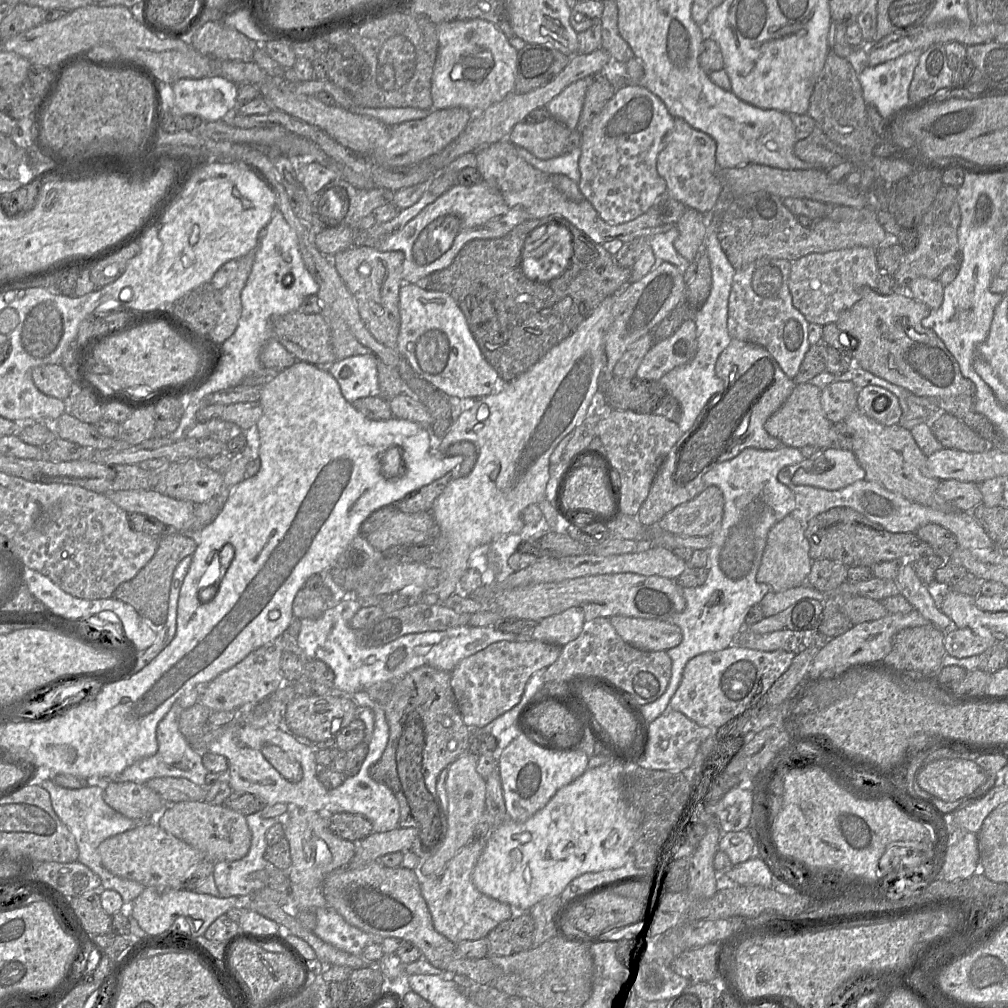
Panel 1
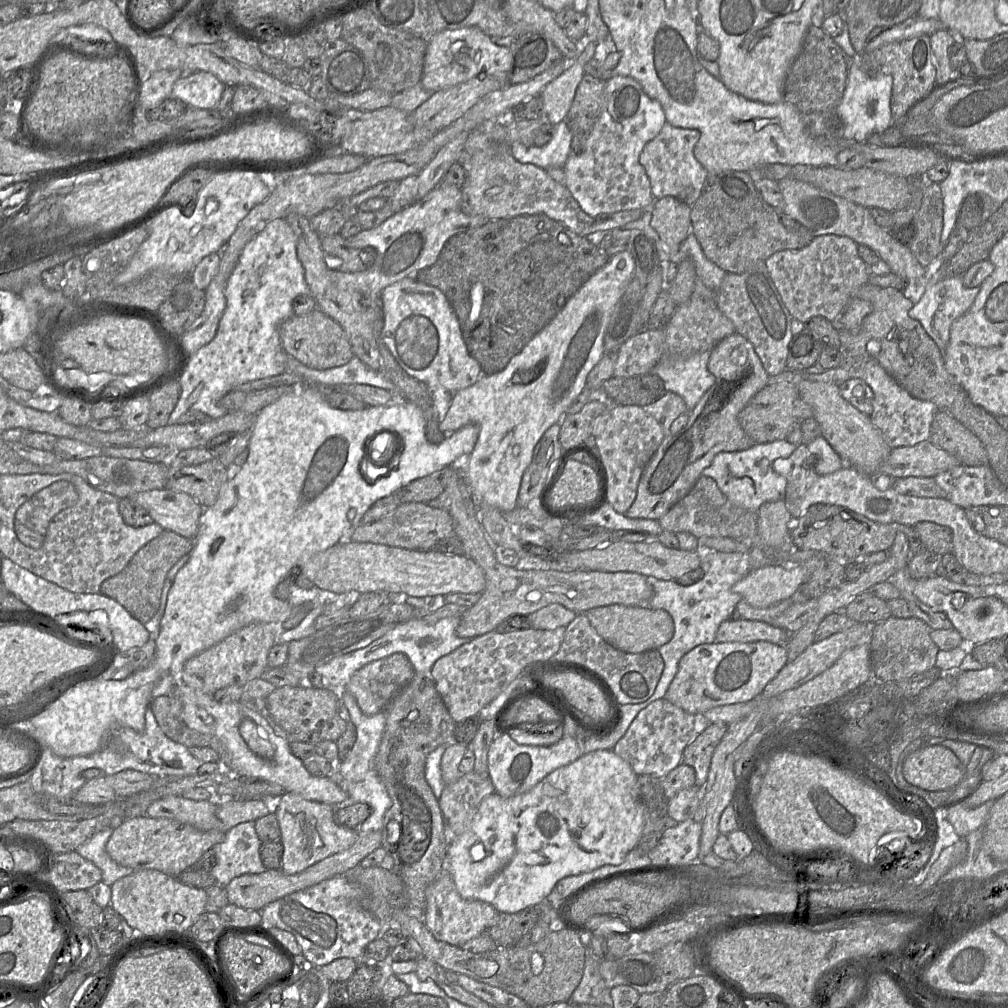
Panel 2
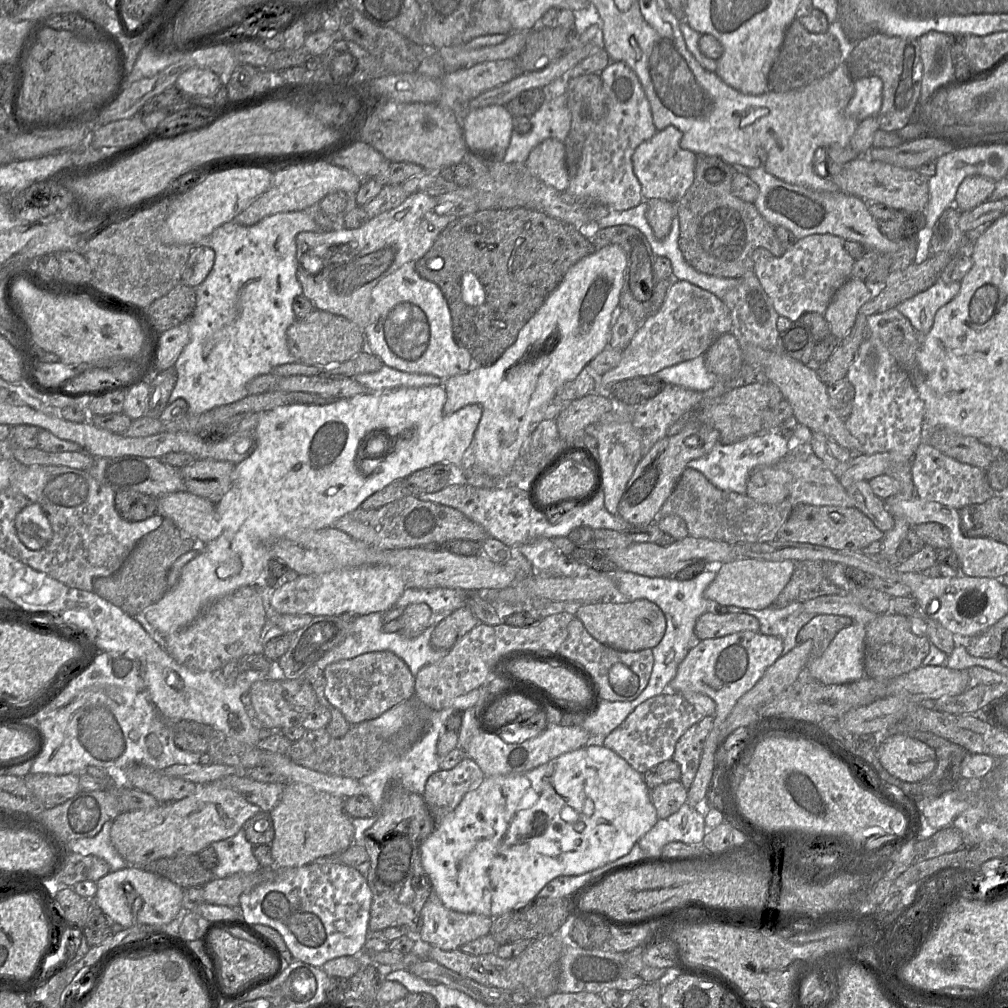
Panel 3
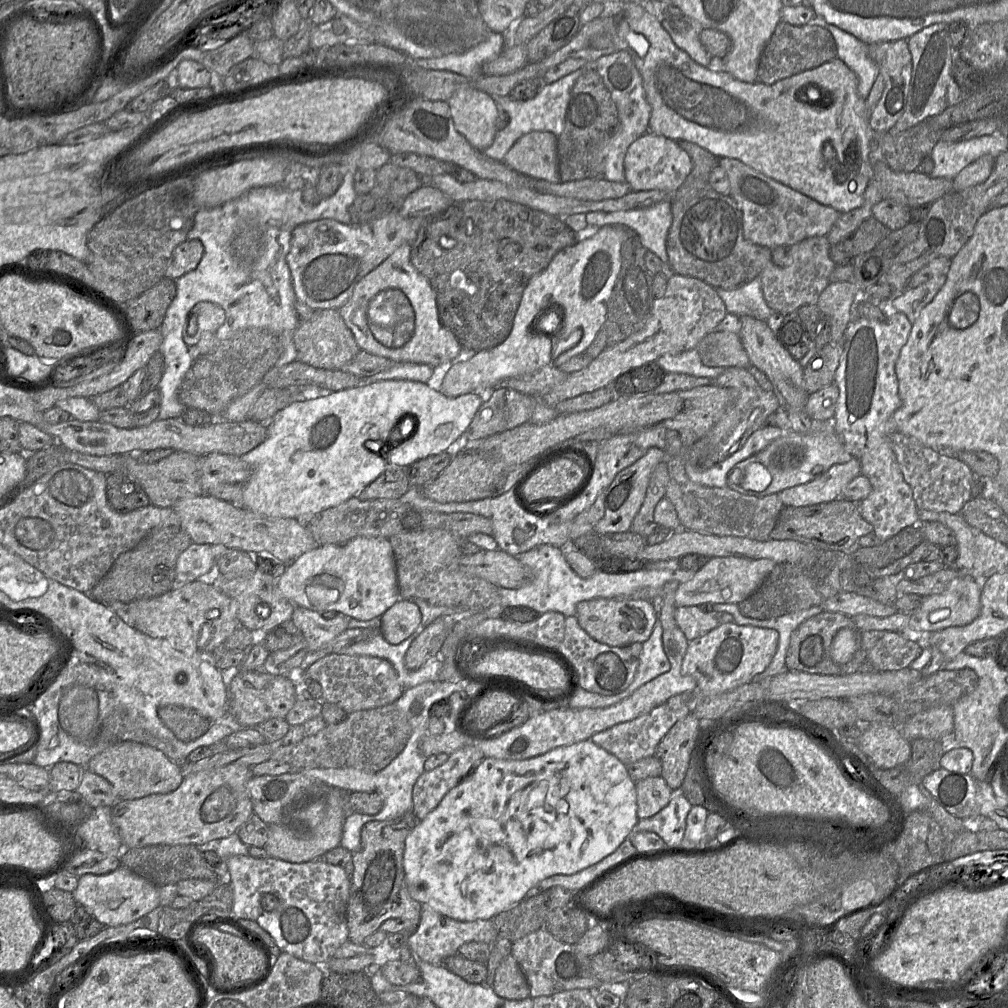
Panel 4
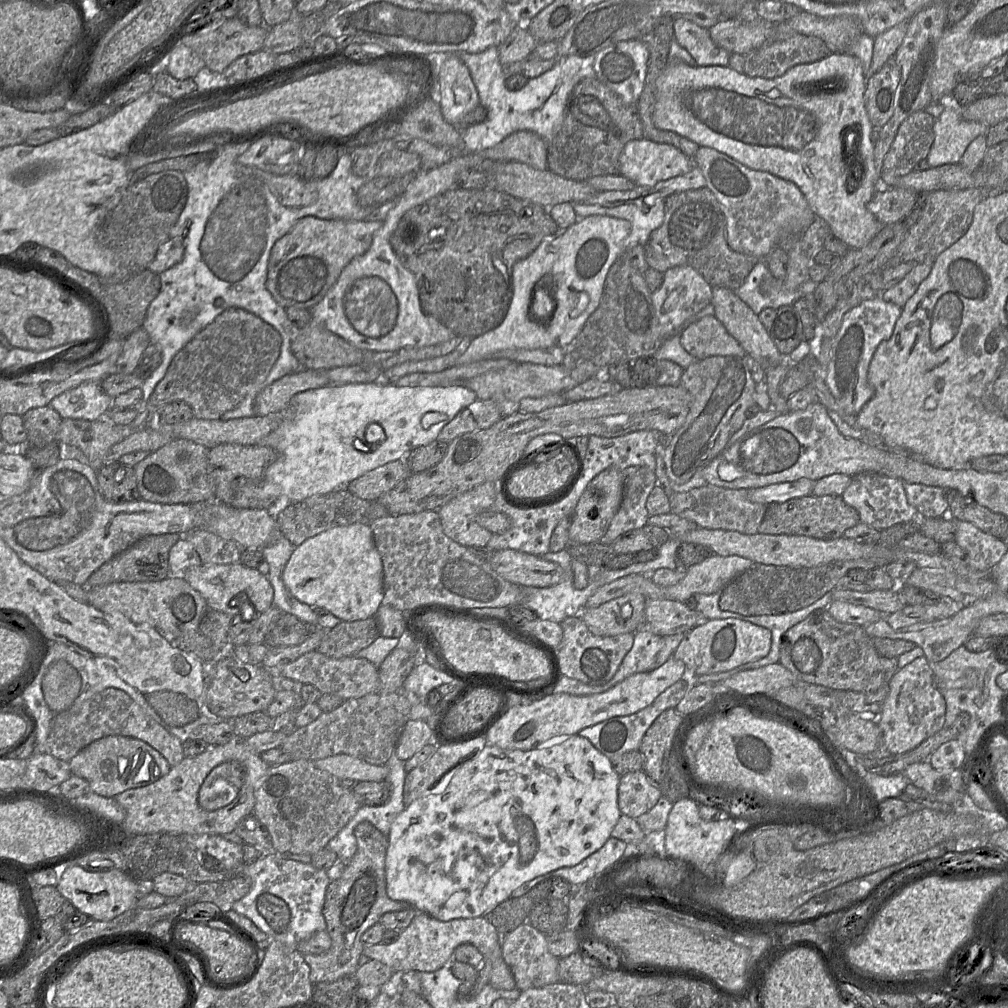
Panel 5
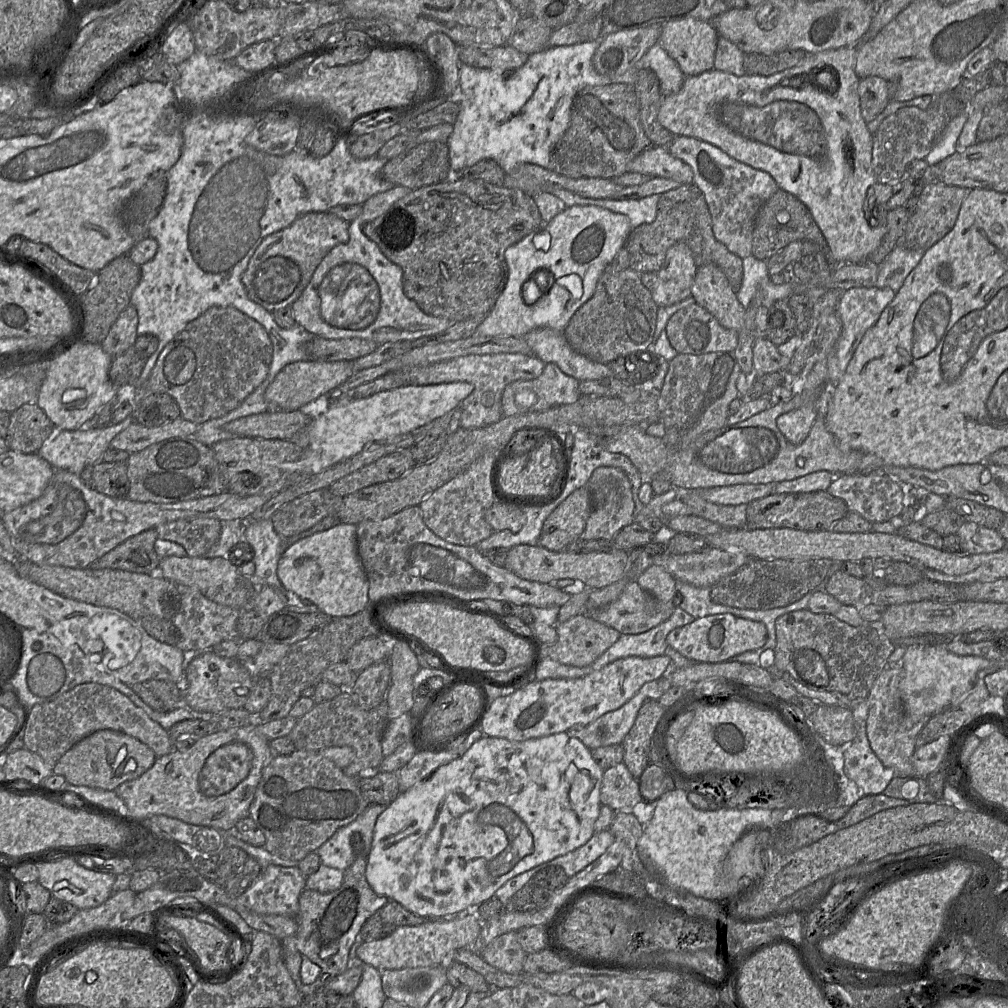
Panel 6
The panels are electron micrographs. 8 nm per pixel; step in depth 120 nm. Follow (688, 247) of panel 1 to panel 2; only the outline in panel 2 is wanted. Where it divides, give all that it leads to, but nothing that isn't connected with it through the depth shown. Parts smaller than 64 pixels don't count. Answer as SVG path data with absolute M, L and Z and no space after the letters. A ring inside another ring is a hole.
M671 196L657 199L652 204L651 226L657 231L661 240L669 246L671 256L675 256L680 244L691 232L691 206Z

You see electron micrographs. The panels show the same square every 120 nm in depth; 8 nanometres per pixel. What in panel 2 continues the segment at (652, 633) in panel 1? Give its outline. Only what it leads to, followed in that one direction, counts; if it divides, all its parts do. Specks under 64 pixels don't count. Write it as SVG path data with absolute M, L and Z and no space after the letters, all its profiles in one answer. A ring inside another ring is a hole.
M611 604L589 609L584 614L606 642L627 653L658 649L668 643L674 634L674 621L671 615L662 609Z

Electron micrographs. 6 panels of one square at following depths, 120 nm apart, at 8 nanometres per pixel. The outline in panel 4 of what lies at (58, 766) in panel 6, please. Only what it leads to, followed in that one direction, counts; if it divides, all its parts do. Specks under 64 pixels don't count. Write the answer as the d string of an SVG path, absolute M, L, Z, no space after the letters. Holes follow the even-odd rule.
M121 741L108 746L92 757L85 768L108 780L121 800L171 792L179 787L184 777L184 770L180 764L169 759L162 751L135 741Z

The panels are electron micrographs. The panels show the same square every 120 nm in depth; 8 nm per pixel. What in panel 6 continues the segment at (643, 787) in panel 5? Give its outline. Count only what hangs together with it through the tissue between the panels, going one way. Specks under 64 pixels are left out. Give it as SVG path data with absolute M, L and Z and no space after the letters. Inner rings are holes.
M622 762L603 772L600 801L615 812L631 812L643 799L635 779Z

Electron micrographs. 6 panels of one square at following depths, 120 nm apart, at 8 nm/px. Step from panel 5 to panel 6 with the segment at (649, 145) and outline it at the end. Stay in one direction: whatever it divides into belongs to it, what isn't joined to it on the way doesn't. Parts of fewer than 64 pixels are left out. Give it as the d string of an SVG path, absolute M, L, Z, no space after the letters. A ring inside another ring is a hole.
M667 147L647 148L628 165L628 172L663 177L679 182L681 185L693 183L692 168L669 153Z

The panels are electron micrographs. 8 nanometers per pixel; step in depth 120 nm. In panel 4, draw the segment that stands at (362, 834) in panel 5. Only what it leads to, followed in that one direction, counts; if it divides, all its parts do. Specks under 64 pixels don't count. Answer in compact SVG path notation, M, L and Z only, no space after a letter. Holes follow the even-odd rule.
M410 811L396 819L370 821L361 829L360 847L353 853L350 894L346 908L349 940L353 943L362 944L366 937L391 918L410 922L410 932L417 928L423 905L413 899L407 890L403 855L405 840L419 821Z

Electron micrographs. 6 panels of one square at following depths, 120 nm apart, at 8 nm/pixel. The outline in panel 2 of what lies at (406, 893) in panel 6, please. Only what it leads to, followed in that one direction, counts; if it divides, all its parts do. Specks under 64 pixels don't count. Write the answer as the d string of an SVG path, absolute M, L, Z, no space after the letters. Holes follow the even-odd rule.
M596 750L583 754L574 762L555 769L530 791L512 797L502 797L494 792L483 799L470 826L465 832L451 838L446 848L445 870L451 874L460 896L467 900L478 900L492 905L499 913L515 913L545 901L556 883L567 876L590 872L604 865L621 864L644 835L646 805L640 797L638 775L632 767L612 750Z

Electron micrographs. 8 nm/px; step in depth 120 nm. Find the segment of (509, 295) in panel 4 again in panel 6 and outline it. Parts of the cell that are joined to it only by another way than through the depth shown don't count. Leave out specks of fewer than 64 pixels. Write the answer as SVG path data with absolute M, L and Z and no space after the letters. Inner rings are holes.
M451 177L445 181L412 189L407 195L395 202L387 211L375 220L363 226L364 234L377 244L382 253L403 271L403 290L406 296L413 300L426 313L457 322L471 319L483 321L493 310L502 294L507 280L507 263L505 251L528 234L539 229L544 224L539 208L531 195L511 186L495 185L474 178Z

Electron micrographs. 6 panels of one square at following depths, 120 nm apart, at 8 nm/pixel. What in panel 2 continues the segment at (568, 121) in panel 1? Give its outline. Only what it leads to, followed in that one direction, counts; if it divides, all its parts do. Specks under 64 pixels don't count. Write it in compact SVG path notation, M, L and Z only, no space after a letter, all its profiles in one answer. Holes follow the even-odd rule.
M575 60L569 69L550 82L543 90L541 96L544 117L552 126L566 120L576 90L585 74L585 66Z

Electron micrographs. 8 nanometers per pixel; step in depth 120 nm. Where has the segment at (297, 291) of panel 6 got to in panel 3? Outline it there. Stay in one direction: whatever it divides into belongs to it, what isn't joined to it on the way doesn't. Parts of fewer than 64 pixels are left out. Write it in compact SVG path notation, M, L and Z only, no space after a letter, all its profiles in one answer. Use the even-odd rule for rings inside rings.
M414 193L399 206L370 218L360 228L300 232L296 236L296 258L297 278L302 287L302 296L309 299L317 310L343 316L363 331L369 322L373 288L403 264L415 262L425 255L446 226L458 218L439 215L435 207L436 196Z

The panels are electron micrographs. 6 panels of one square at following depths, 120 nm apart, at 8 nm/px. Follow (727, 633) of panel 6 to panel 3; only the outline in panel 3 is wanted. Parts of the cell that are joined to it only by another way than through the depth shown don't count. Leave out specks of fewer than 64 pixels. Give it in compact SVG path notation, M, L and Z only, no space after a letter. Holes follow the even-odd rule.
M739 631L717 638L706 638L689 650L678 666L670 687L682 692L708 695L716 704L714 726L723 722L738 700L763 676L766 669L783 654L783 641L761 632Z

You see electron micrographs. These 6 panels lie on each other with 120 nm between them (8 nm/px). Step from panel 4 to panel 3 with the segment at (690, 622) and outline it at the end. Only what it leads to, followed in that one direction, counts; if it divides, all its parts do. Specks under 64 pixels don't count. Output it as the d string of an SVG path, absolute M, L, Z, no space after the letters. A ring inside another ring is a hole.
M707 611L700 615L695 623L698 639L717 638L739 631L759 631L756 617L742 613L715 613Z

